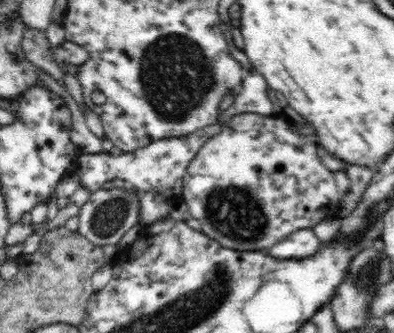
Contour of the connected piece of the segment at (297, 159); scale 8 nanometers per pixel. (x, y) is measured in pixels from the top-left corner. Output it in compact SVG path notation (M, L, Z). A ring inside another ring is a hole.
M238 113L222 125L218 135L202 144L183 177L180 198L186 203L190 216L200 222L202 234L209 239L230 250L262 251L296 231L313 229L324 219L336 216L341 196L334 171L328 170L318 156L314 136L300 134L294 126L288 125L284 116Z

